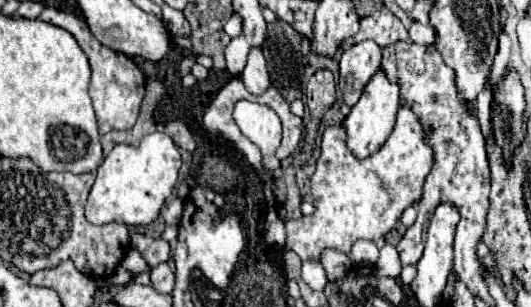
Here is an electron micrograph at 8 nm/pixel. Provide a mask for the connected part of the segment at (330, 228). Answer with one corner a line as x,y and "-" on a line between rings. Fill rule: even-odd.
401,105
393,133
383,147
367,159
357,159
345,145
345,127
331,125
321,137
321,155
311,177
315,213
299,221
285,221
287,249
295,251
301,261
319,259
325,247
349,253
357,239
385,237
399,221
401,213
421,199
423,181
433,169
433,147
425,141
427,129
417,121
409,105

